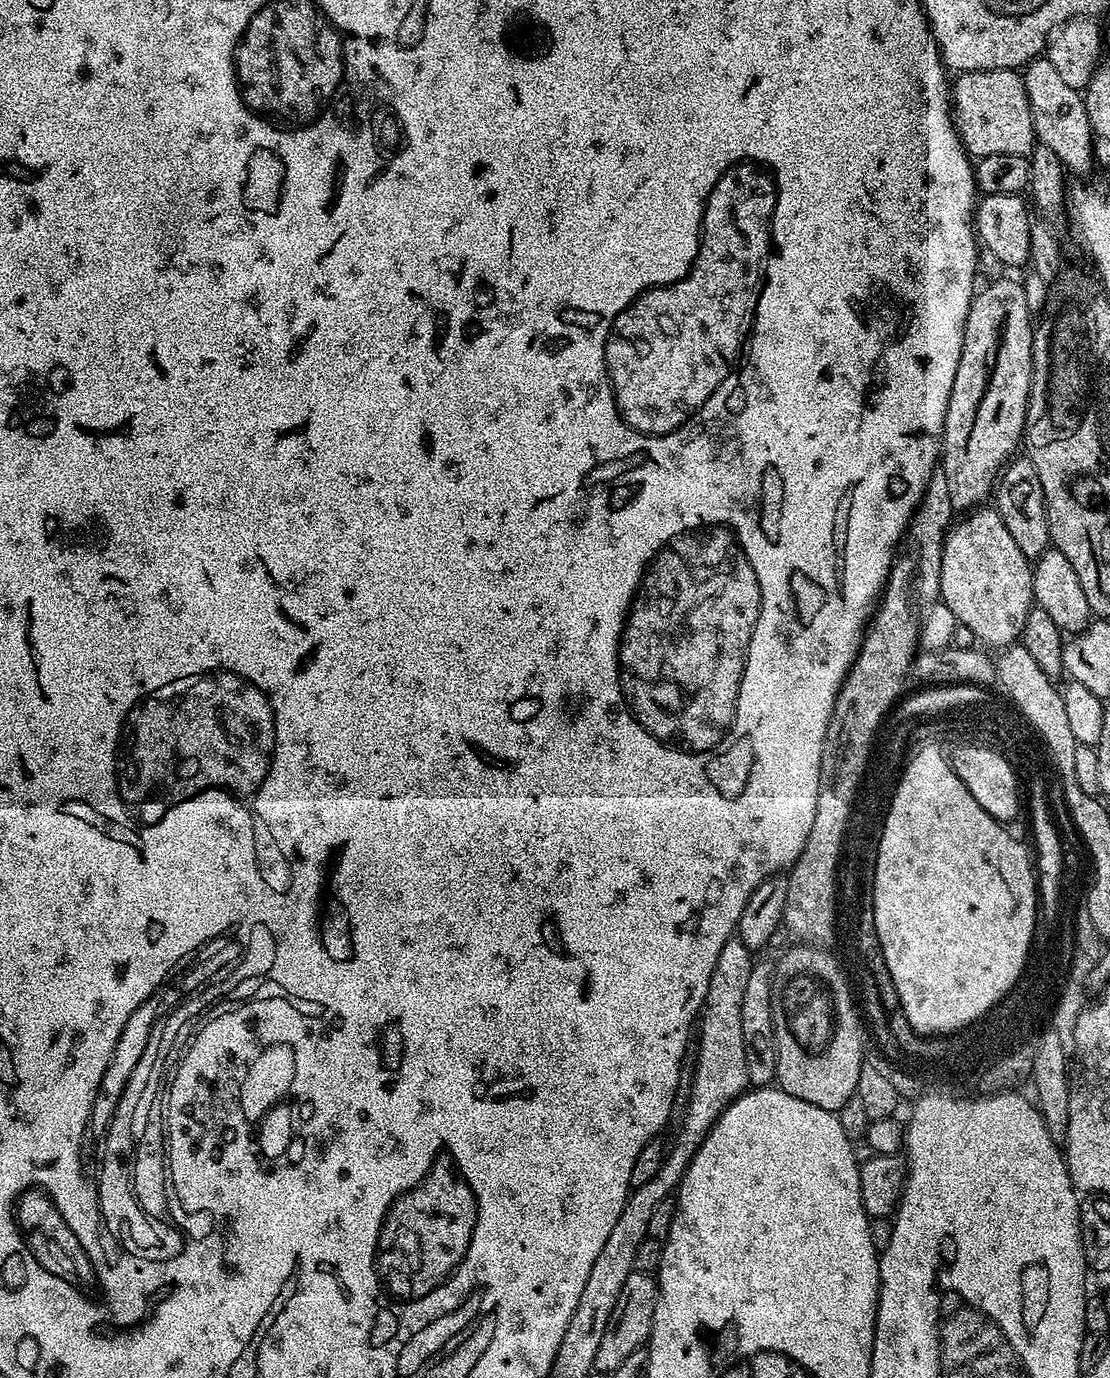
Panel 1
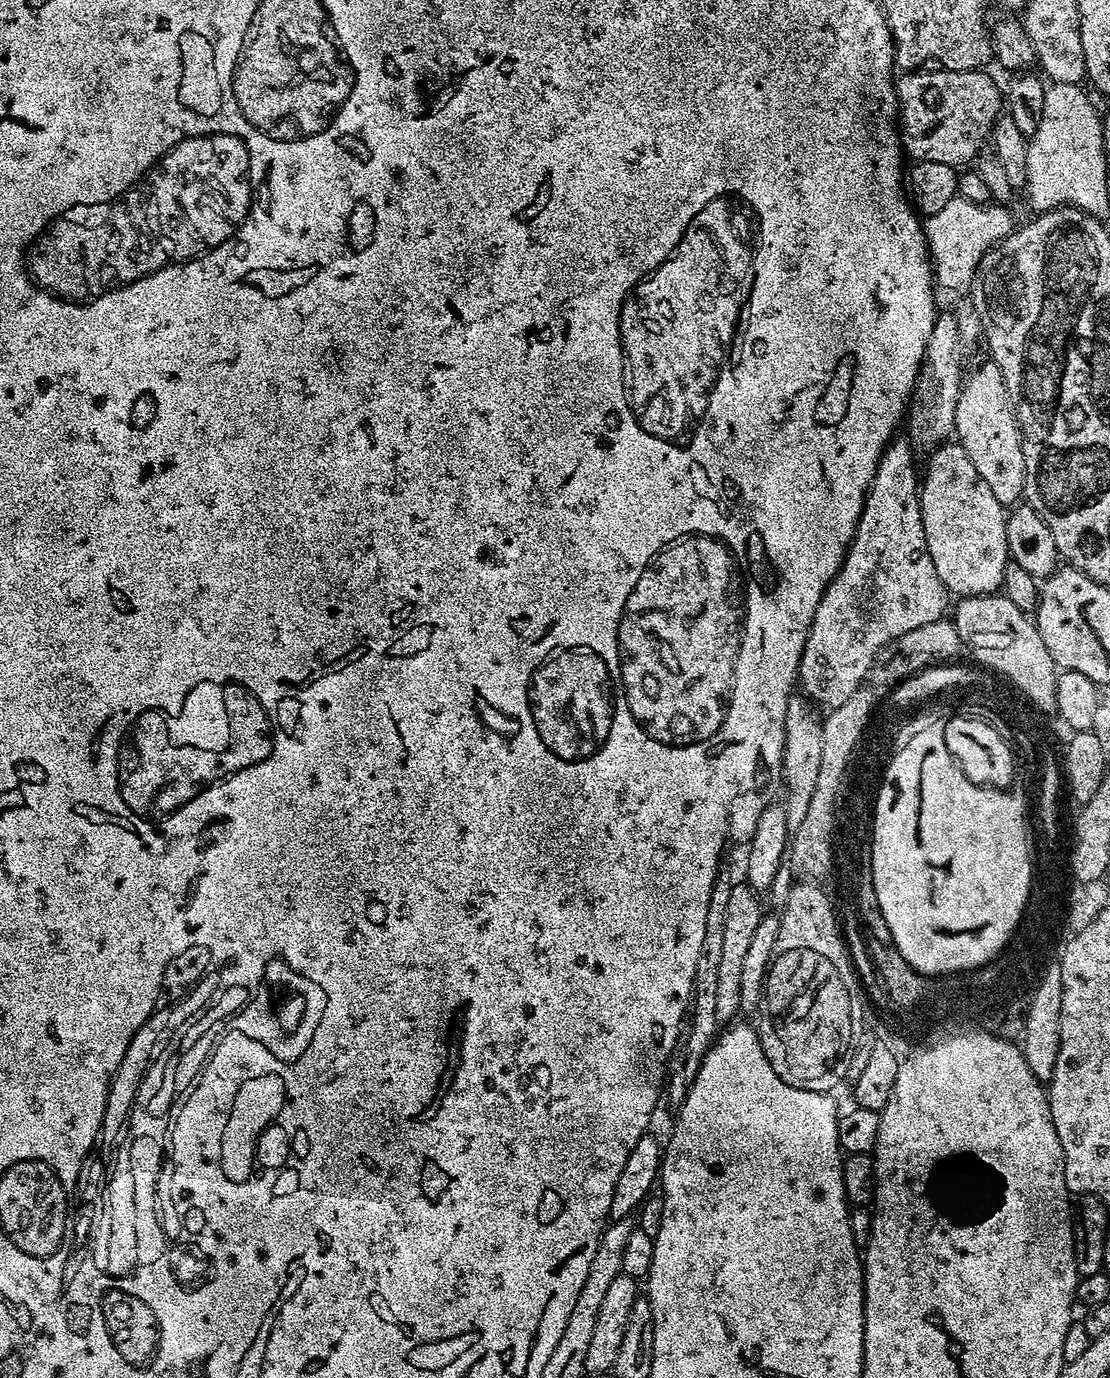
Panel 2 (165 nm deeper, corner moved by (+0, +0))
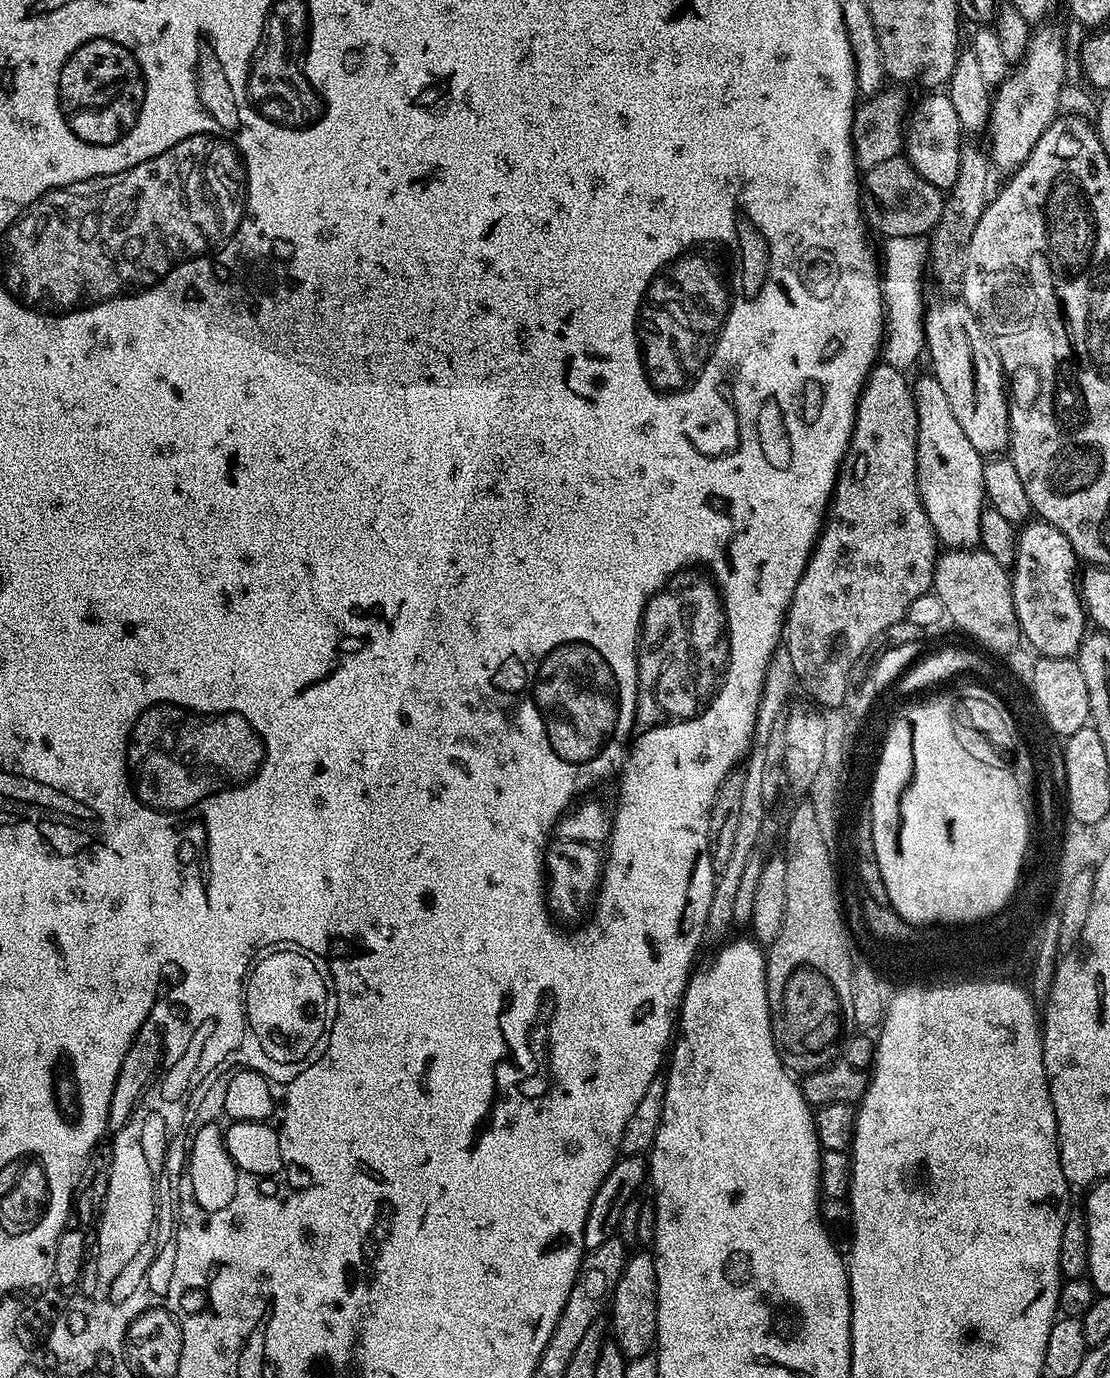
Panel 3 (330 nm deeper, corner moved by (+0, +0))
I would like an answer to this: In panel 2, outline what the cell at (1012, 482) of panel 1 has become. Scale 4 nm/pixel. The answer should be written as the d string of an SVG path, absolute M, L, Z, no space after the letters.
M985 362L981 368L963 377L956 411L955 439L964 447L974 470L986 478L994 498L1005 506L1021 503L1026 482L1026 458L1022 450L1020 424L1016 421L1016 406L996 364Z

